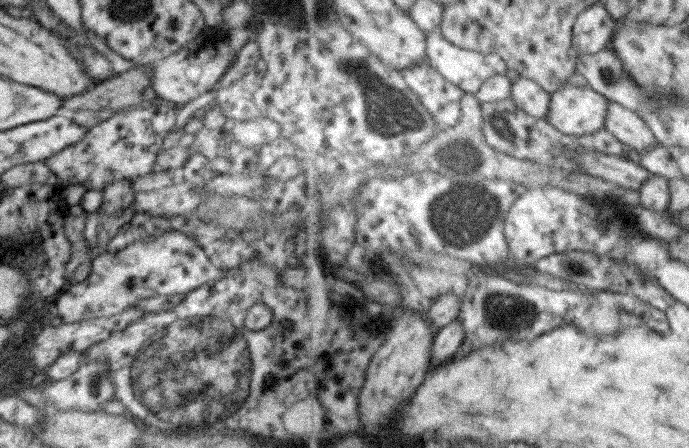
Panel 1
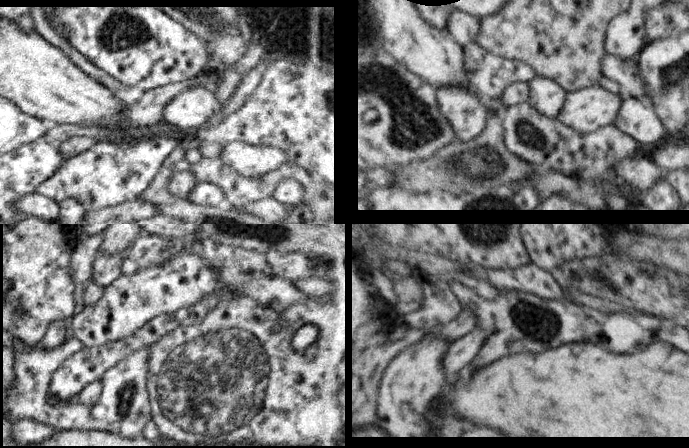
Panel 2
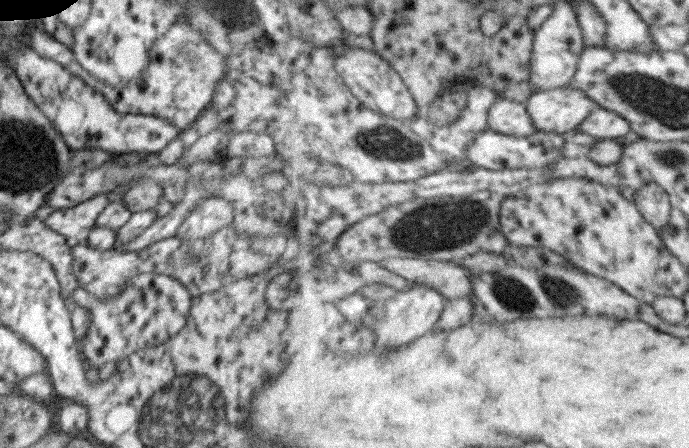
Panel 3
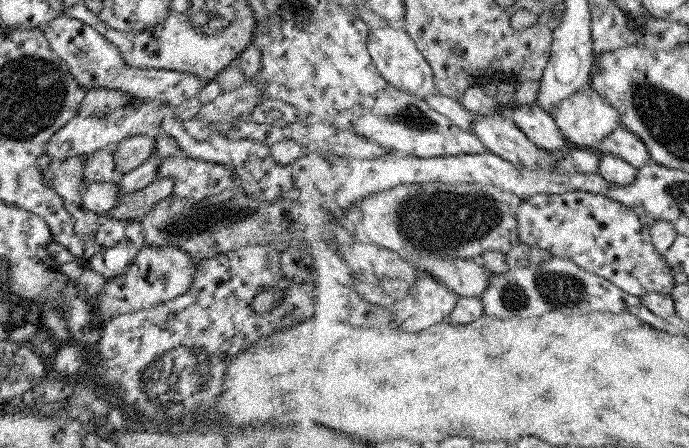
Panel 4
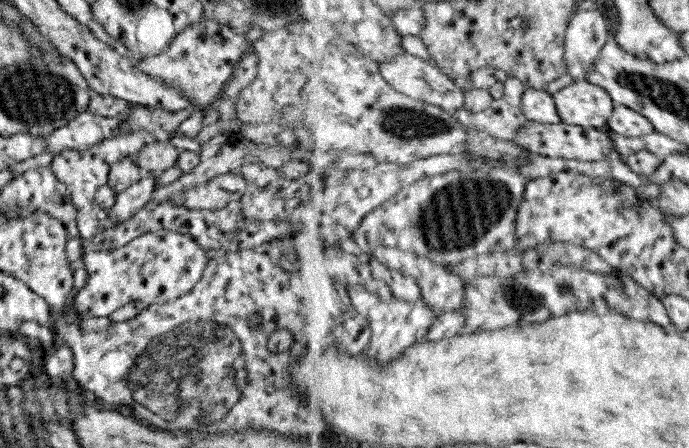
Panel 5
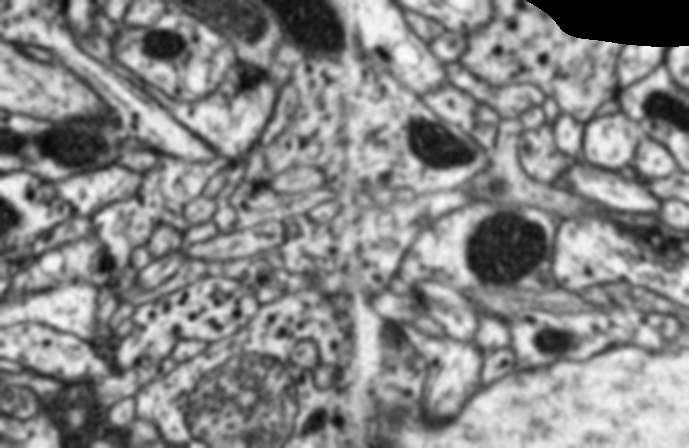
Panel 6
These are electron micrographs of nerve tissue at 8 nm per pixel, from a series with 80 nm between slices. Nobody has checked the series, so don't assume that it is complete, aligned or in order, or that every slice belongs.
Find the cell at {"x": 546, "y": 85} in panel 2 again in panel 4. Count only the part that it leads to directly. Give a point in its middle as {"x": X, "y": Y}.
{"x": 537, "y": 123}

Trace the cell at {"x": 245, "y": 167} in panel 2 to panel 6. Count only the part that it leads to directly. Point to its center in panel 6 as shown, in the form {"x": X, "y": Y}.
{"x": 293, "y": 182}

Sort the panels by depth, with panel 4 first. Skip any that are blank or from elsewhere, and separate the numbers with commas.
4, 3, 5, 6, 1, 2

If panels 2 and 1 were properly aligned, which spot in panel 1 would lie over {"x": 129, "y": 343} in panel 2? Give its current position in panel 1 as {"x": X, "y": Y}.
{"x": 109, "y": 325}

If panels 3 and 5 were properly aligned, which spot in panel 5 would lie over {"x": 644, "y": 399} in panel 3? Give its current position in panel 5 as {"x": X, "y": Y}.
{"x": 651, "y": 407}

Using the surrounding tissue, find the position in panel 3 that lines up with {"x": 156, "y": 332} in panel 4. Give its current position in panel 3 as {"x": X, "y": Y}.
{"x": 152, "y": 374}

